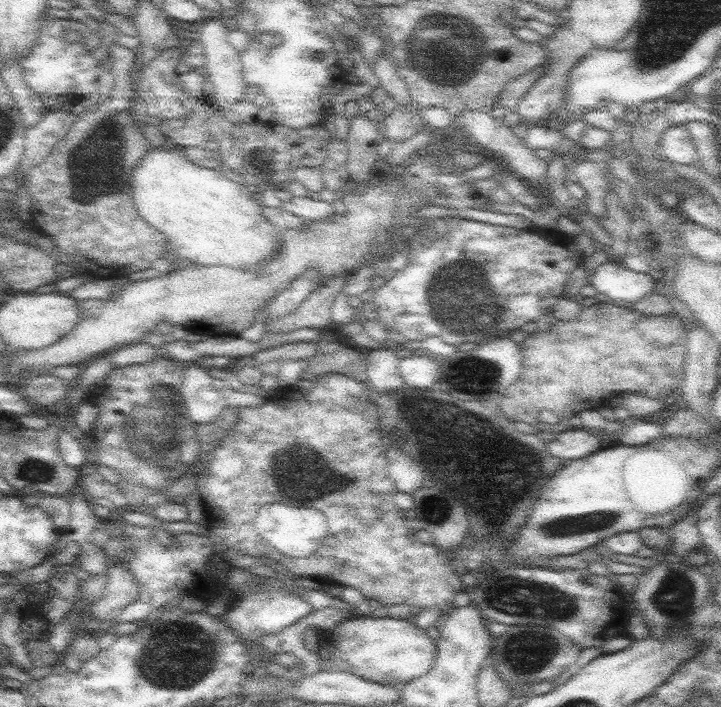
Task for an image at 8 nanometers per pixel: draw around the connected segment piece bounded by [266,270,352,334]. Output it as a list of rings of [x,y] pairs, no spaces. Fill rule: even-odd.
[[[346,270],[326,280],[326,284],[308,297],[296,312],[290,312],[286,318],[268,322],[266,333],[284,334],[302,328],[314,328],[320,331],[328,327],[335,297],[344,291],[344,285],[351,274],[351,270]]]

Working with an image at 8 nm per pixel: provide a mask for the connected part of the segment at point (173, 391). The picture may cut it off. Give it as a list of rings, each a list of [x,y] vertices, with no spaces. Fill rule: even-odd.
[[[161,353],[144,364],[126,365],[111,370],[104,380],[96,384],[92,394],[84,394],[80,402],[93,403],[99,408],[98,418],[90,430],[100,453],[98,462],[116,470],[120,474],[120,480],[154,490],[167,489],[198,458],[200,443],[195,422],[189,415],[181,392],[185,369],[183,362]]]

